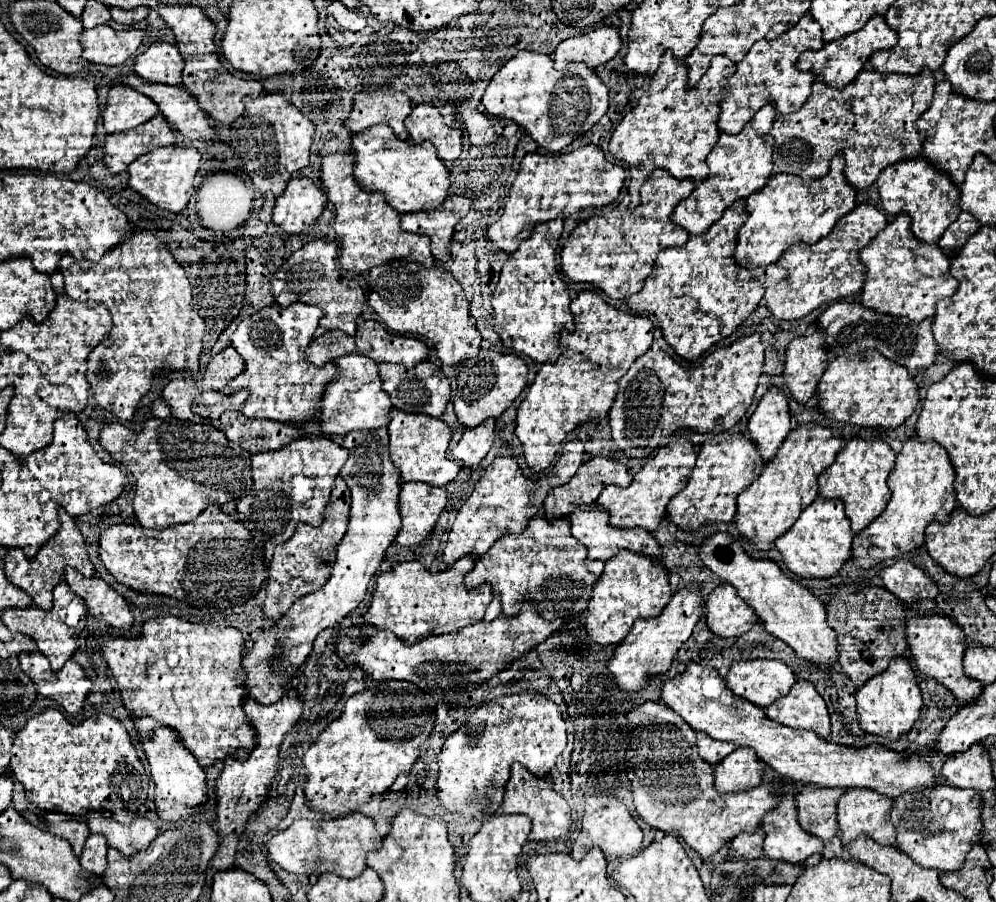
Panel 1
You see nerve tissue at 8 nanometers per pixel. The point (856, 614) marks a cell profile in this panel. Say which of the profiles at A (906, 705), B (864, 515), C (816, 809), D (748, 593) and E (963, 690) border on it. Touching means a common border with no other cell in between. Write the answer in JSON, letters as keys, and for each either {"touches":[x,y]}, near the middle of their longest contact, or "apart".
{"A":{"touches":[882,671]},"B":"apart","C":"apart","D":{"touches":[834,630]},"E":{"touches":[906,634]}}

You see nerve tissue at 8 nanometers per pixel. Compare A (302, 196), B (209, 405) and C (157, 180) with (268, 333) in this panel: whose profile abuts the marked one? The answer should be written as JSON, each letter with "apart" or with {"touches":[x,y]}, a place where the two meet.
{"A":"apart","B":{"touches":[235,393]},"C":"apart"}

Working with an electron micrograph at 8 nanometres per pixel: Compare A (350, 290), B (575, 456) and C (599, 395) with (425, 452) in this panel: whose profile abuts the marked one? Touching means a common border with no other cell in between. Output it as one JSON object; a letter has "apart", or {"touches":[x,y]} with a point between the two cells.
{"A":"apart","B":"apart","C":"apart"}

